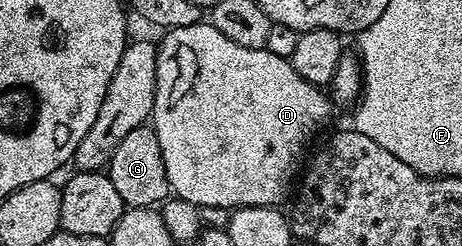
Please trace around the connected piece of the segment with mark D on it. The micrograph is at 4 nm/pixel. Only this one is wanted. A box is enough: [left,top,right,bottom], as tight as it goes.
[150,21,330,212]

